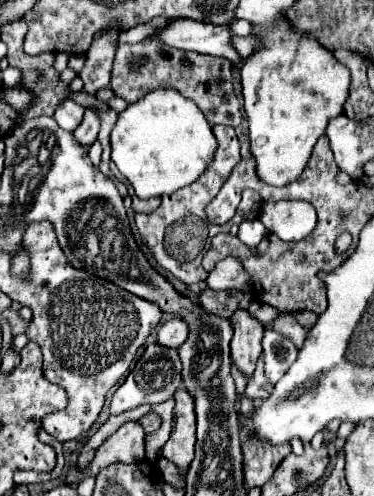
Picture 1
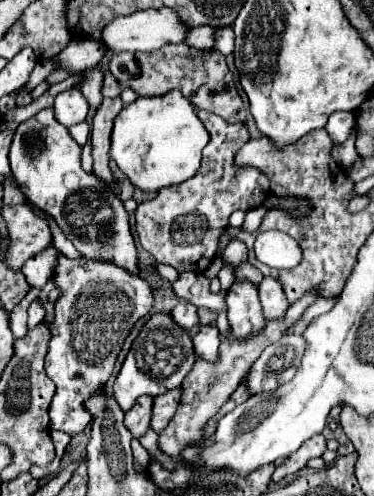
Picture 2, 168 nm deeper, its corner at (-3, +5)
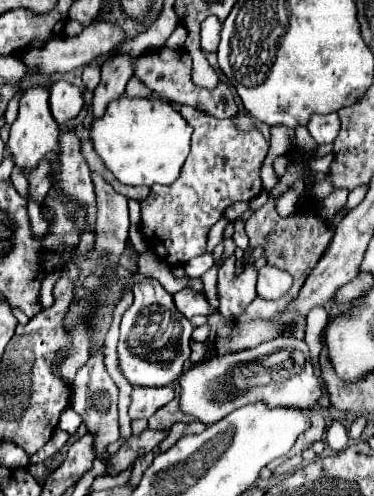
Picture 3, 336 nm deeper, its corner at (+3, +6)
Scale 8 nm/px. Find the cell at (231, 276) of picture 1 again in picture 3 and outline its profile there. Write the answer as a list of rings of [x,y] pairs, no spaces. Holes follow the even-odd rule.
[[[235,220],[235,234],[233,234],[233,240],[237,246],[249,246],[249,238],[245,234],[245,220]]]

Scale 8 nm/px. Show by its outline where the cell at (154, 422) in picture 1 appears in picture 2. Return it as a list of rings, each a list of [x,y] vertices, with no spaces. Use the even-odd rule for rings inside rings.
[[[173,389],[173,391],[167,391],[167,393],[159,395],[159,397],[155,397],[153,417],[151,417],[151,429],[153,431],[161,433],[167,427],[167,423],[175,415],[179,399],[181,399],[181,389]]]

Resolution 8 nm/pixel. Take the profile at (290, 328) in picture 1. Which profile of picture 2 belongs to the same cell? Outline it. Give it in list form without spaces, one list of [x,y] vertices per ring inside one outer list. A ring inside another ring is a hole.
[[[265,277],[259,285],[259,297],[261,297],[261,305],[263,305],[263,313],[267,319],[283,319],[283,315],[287,313],[287,307],[291,305],[279,285],[277,279],[273,277]]]

